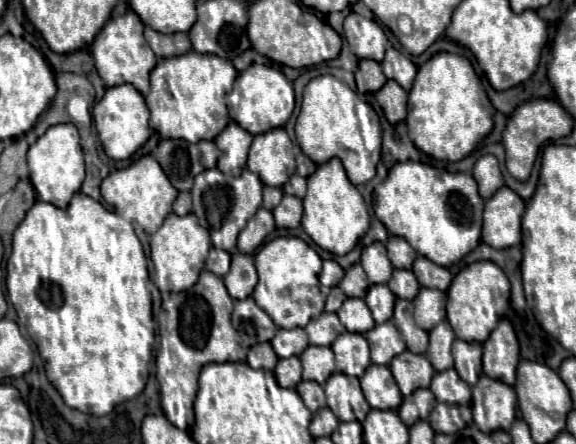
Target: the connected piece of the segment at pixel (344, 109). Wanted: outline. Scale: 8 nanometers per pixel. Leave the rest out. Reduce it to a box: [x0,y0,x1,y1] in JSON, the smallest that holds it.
[295,76,382,186]

